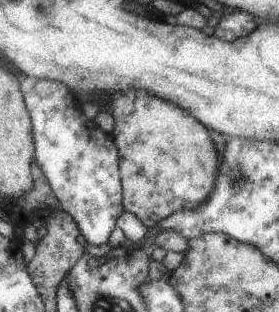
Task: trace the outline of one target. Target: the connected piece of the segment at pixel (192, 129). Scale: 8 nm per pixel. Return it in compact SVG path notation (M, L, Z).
M125 89L109 95L109 103L99 103L101 111L107 111L113 118L113 129L110 132L118 148L118 167L121 171L122 206L133 213L146 228L155 225L176 211L193 211L215 187L219 165L215 159L213 143L207 135L207 129L197 123L185 109L149 95L145 89Z

